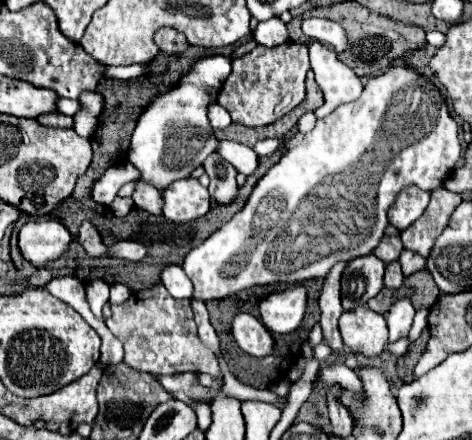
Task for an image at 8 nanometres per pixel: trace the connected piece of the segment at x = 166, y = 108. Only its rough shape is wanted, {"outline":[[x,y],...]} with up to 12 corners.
{"outline":[[200,58],[180,86],[140,114],[130,162],[166,190],[188,178],[218,140],[208,88],[232,58]]}

